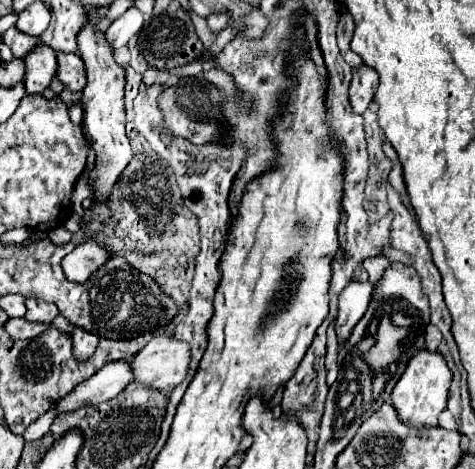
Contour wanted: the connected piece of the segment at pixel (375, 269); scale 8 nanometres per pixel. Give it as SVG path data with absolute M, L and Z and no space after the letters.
M386 256L368 258L368 260L364 262L364 268L366 268L366 272L370 274L370 282L378 282L380 276L382 276L382 272L384 272L388 266L390 266L390 262L388 262Z

